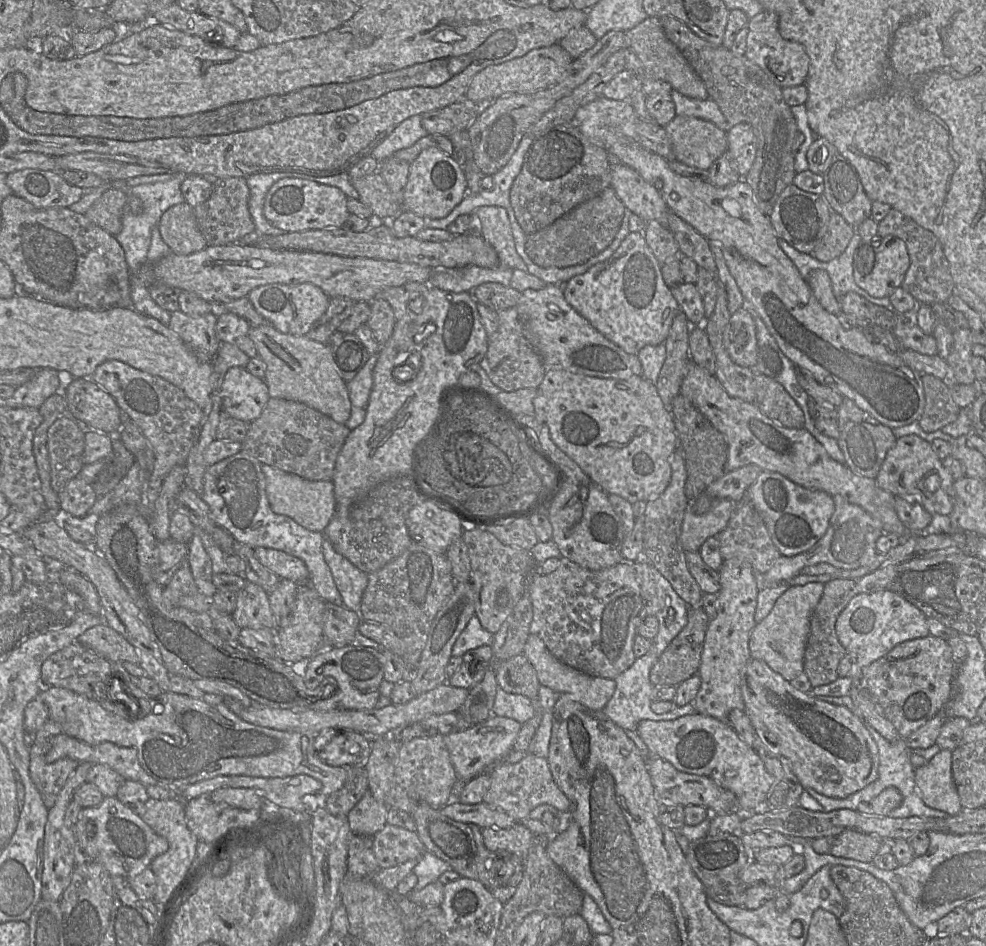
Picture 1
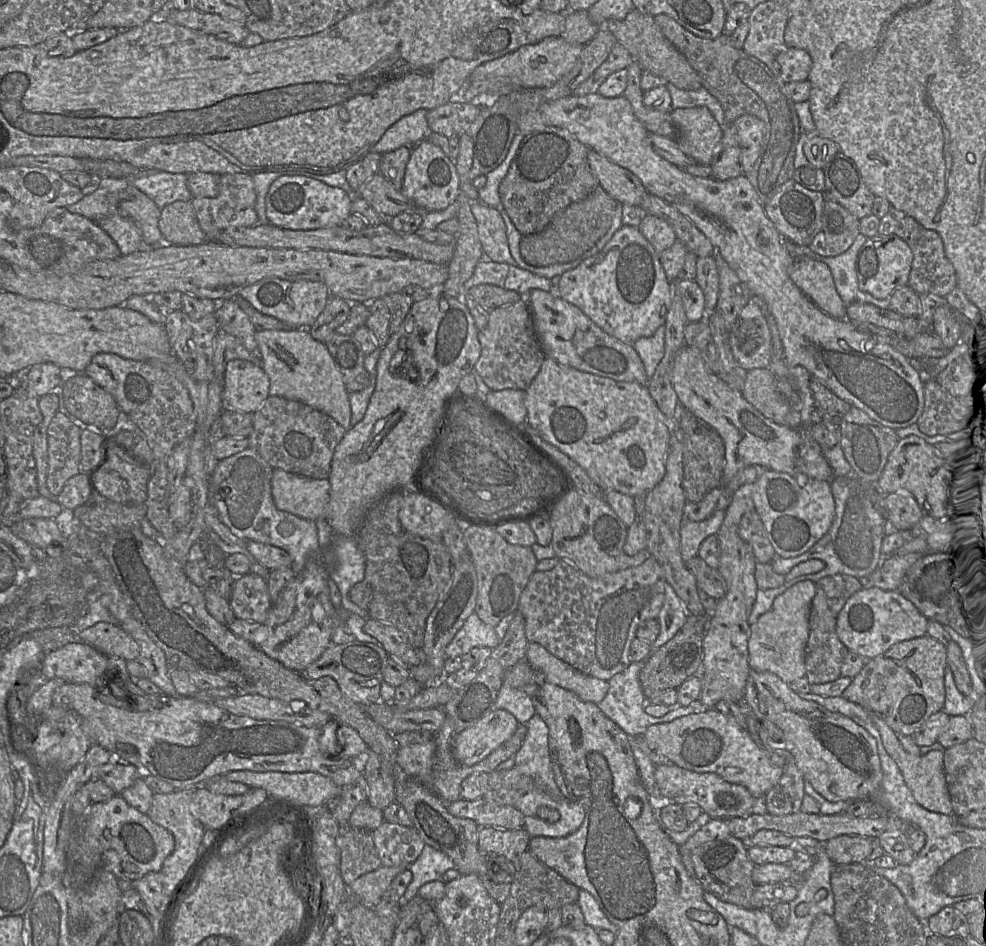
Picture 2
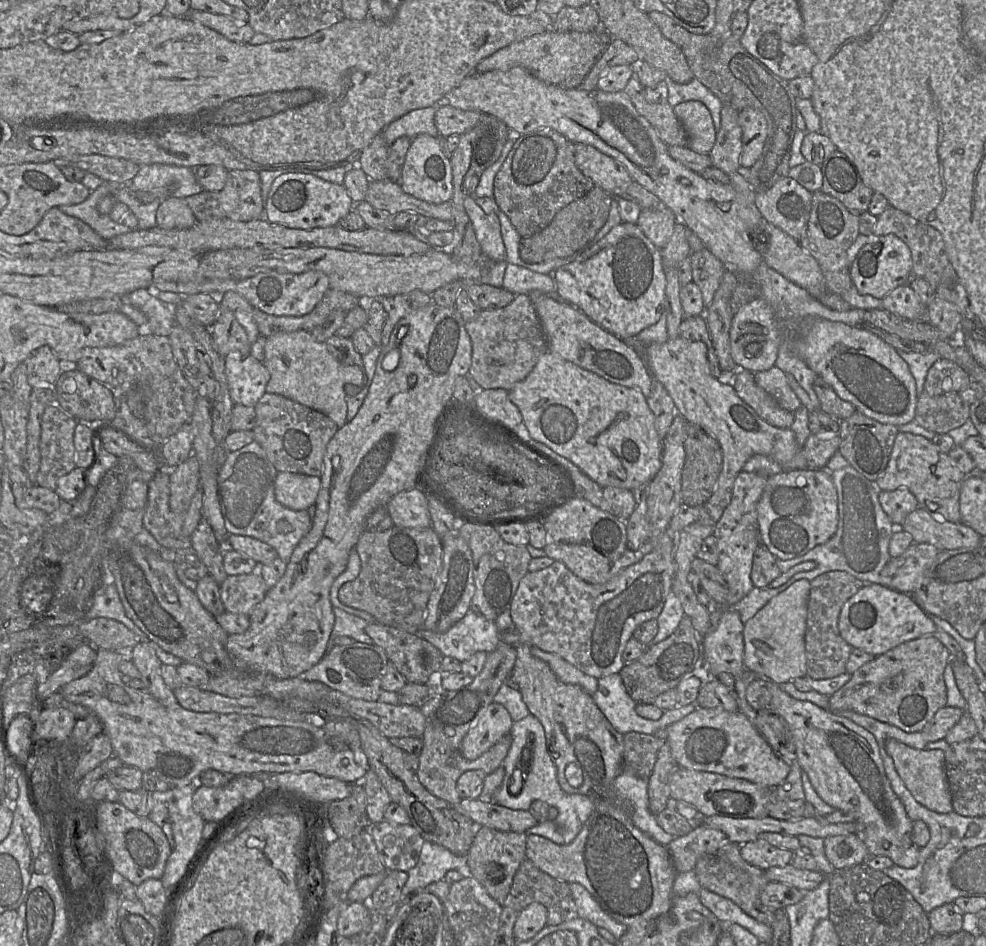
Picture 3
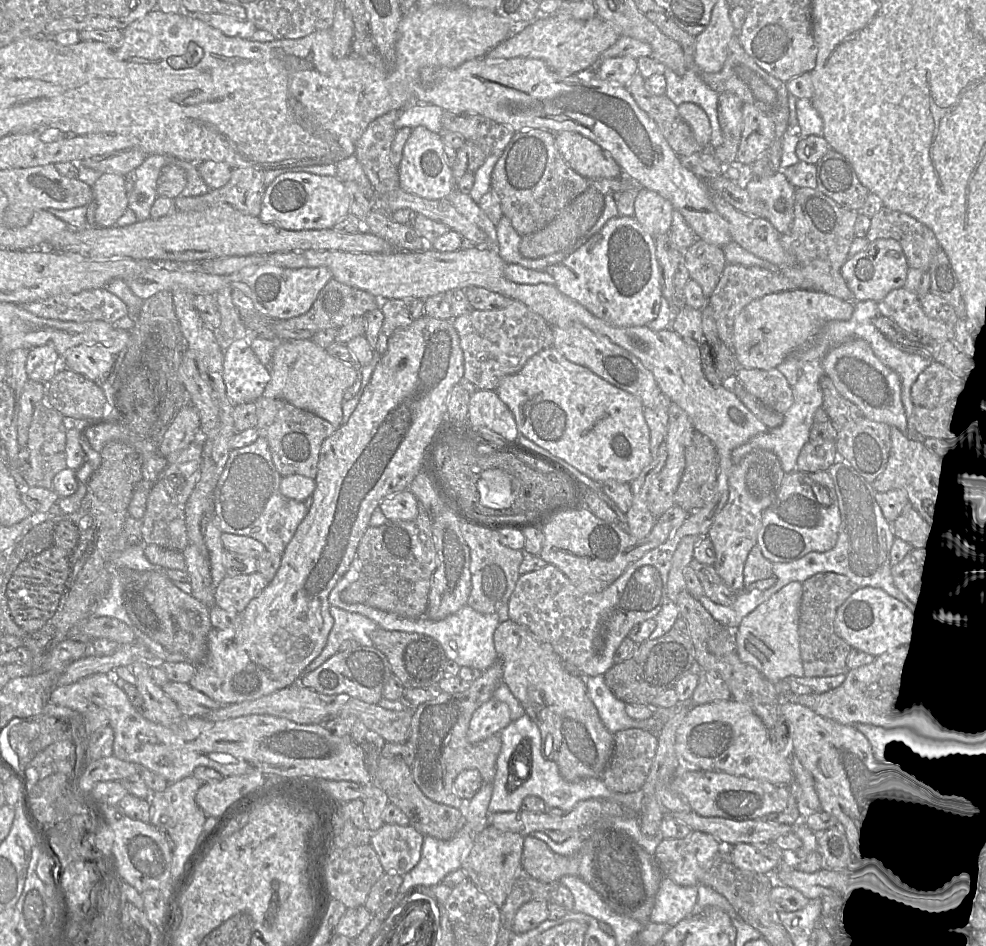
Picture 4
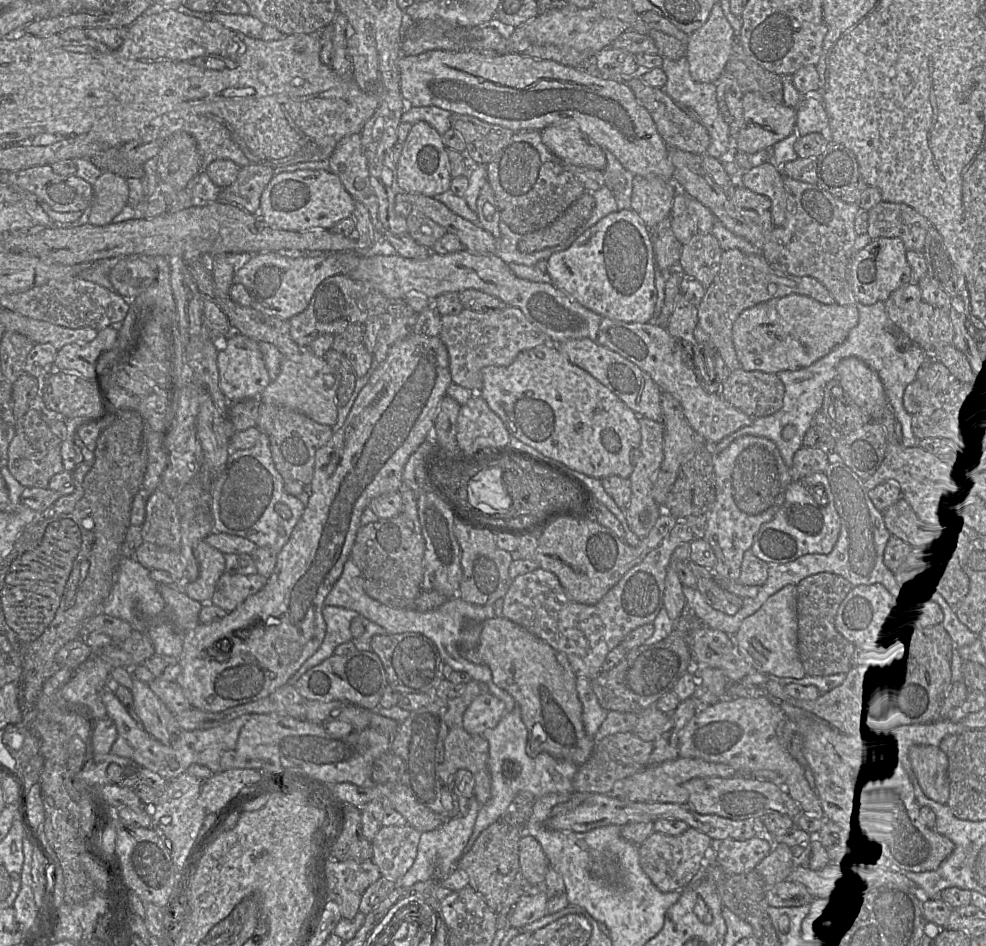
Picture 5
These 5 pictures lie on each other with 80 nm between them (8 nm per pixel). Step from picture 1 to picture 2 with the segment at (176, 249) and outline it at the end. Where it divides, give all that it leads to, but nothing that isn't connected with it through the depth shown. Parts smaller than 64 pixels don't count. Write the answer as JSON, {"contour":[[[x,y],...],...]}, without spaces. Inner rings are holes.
{"contour":[[[175,201],[165,206],[160,212],[159,229],[168,244],[188,246],[208,241],[191,201]]]}

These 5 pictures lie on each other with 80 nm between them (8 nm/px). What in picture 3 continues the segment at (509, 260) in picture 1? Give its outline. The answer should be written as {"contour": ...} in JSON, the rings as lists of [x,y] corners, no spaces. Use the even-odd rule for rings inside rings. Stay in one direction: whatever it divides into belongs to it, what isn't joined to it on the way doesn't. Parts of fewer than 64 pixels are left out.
{"contour":[[[466,195],[464,207],[468,214],[481,250],[490,262],[500,262],[506,259],[506,248],[501,235],[501,224],[497,214],[486,214],[476,204],[472,195]]]}

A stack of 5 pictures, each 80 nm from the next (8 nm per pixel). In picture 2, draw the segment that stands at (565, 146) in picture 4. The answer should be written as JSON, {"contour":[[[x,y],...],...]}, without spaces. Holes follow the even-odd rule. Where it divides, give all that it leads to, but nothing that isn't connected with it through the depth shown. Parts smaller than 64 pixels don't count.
{"contour":[[[589,149],[587,153],[587,162],[592,173],[598,179],[599,187],[605,190],[613,199],[622,205],[640,206],[648,192],[636,175],[594,150]]]}

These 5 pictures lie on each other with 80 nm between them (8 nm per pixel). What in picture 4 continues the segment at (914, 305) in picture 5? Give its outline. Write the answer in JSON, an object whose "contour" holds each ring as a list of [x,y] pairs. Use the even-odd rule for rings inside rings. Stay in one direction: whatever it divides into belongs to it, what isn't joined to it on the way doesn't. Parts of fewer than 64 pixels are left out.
{"contour":[[[906,286],[890,291],[878,302],[879,314],[896,322],[912,333],[934,339],[951,339],[954,328],[944,322],[930,318],[924,311],[919,296]]]}

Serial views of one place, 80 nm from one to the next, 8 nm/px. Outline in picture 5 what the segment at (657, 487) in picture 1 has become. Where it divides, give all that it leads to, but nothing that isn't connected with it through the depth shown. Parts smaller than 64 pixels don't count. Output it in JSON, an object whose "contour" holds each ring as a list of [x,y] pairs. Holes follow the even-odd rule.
{"contour":[[[551,342],[550,344],[542,344],[531,349],[523,350],[509,366],[484,367],[482,369],[482,380],[483,386],[480,390],[480,395],[484,398],[489,408],[499,416],[512,437],[515,437],[521,442],[535,448],[545,457],[559,461],[567,467],[588,476],[598,479],[612,475],[630,478],[634,466],[640,456],[641,429],[639,416],[590,373],[571,363],[560,351],[558,344]]]}

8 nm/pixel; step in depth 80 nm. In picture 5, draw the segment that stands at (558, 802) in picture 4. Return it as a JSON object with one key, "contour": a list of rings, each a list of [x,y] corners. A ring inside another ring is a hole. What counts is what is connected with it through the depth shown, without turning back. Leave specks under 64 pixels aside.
{"contour":[[[518,705],[506,712],[497,726],[487,729],[482,736],[489,743],[488,766],[491,778],[491,798],[481,807],[464,852],[471,849],[482,831],[504,817],[513,799],[520,792],[531,792],[537,798],[552,793],[574,793],[573,777],[579,768],[570,761],[556,758],[546,752],[541,751],[537,754],[536,748],[529,746],[529,731],[522,720]]]}

